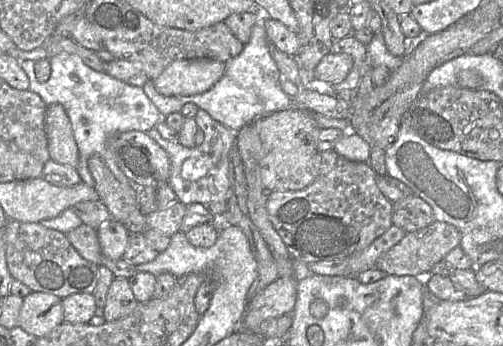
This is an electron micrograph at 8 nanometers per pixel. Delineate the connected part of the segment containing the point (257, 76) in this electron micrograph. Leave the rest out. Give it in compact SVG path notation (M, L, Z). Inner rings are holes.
M257 22L253 27L250 40L244 45L242 52L225 63L222 78L204 93L189 96L165 96L155 89L153 81L150 79L142 88L158 108L162 120L171 113L181 112L182 107L191 102L236 133L260 117L296 107L294 101L281 88L281 75L270 54L269 44L270 40L262 23Z

